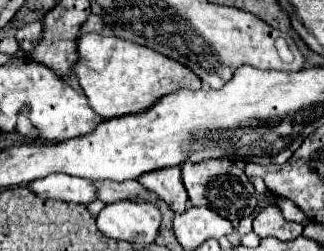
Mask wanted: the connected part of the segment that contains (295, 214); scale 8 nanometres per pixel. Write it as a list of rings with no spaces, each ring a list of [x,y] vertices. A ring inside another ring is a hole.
[[[279,197],[277,199],[277,205],[279,205],[279,209],[283,211],[283,217],[287,217],[289,221],[297,221],[297,223],[303,223],[307,220],[303,211],[293,203],[293,201],[287,201],[287,199],[283,199],[283,197]]]

